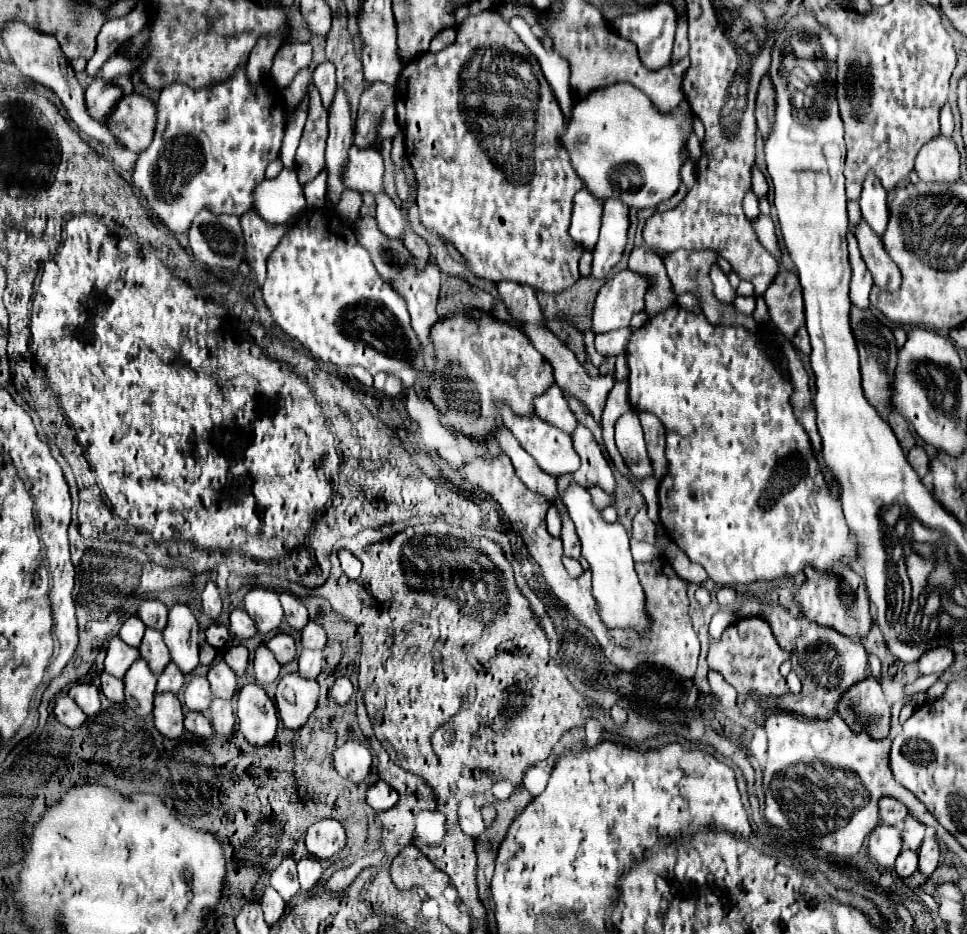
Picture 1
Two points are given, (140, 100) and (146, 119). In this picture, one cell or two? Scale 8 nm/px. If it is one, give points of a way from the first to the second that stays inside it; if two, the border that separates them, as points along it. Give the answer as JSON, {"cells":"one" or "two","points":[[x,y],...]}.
{"cells":"one","points":[[141,110]]}

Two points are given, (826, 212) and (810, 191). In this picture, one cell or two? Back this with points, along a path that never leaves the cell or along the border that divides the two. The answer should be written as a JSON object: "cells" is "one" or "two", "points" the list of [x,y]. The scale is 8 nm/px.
{"cells":"one","points":[[814,207]]}

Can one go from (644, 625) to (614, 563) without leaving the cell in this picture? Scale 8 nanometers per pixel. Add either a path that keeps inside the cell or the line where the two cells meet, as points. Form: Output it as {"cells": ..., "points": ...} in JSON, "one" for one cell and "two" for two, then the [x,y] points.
{"cells":"one","points":[[617,591]]}

